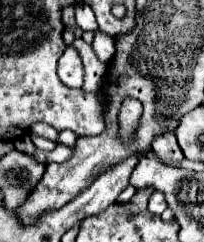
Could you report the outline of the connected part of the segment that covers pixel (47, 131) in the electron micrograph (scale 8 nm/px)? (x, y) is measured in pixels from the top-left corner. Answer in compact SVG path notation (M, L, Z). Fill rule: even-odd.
M38 122L38 124L34 124L32 128L30 128L30 132L34 132L34 134L38 134L38 136L44 136L44 138L52 138L54 142L58 142L58 132L52 128L52 126L46 126L46 124L42 124L42 122Z

